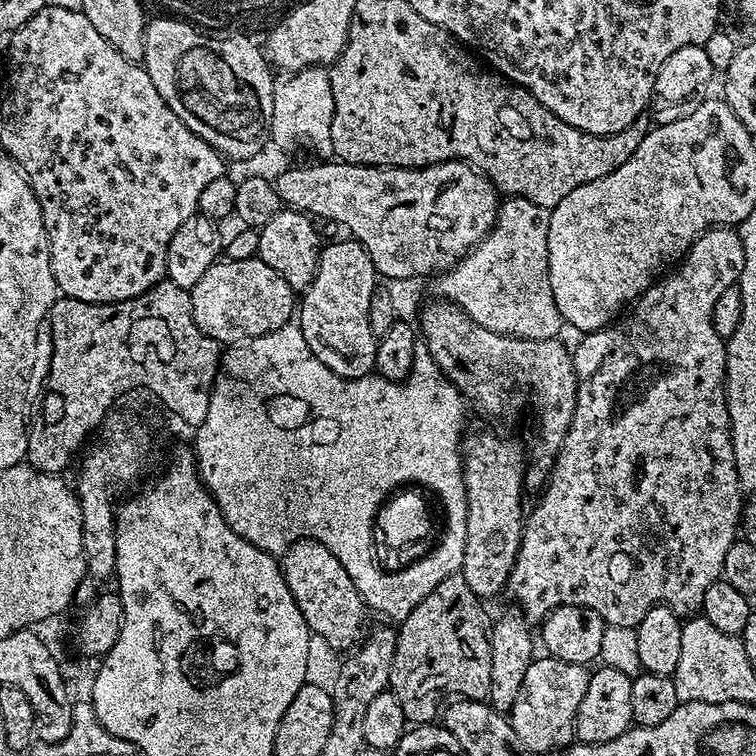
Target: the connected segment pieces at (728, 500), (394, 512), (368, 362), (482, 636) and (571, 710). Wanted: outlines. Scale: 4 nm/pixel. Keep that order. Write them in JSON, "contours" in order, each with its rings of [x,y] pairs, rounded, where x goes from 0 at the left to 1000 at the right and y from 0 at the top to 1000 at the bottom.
{"contours":[[[[954,299],[940,302],[925,312],[910,329],[909,339],[898,345],[893,357],[868,372],[852,390],[840,398],[835,409],[836,419],[821,434],[806,431],[791,439],[776,440],[772,450],[759,460],[757,478],[762,484],[765,500],[765,532],[759,542],[759,553],[754,558],[754,569],[743,585],[735,615],[725,639],[713,652],[714,663],[709,673],[697,679],[693,701],[688,705],[688,726],[685,738],[673,762],[671,782],[684,794],[687,808],[694,816],[709,823],[718,821],[734,804],[743,802],[770,802],[786,807],[794,813],[800,827],[828,828],[840,831],[854,817],[861,804],[872,799],[882,799],[896,815],[914,816],[931,803],[934,780],[946,767],[954,766],[960,728],[976,713],[979,680],[981,676],[981,642],[976,632],[971,590],[968,589],[968,554],[963,546],[963,520],[960,499],[963,495],[963,462],[960,450],[951,444],[944,429],[944,407],[959,384],[972,377],[984,356],[984,321],[972,300]]],[[[546,635],[536,644],[528,647],[522,653],[513,657],[512,661],[504,667],[503,673],[497,677],[497,687],[492,689],[492,725],[497,729],[497,742],[503,746],[509,757],[530,757],[537,749],[542,749],[548,742],[556,741],[558,737],[565,735],[571,729],[574,721],[581,716],[587,702],[587,680],[585,668],[579,657],[577,657],[578,648],[569,644],[566,640],[560,640],[556,635]]],[[[467,315],[456,316],[446,323],[430,321],[425,327],[423,351],[415,373],[409,381],[401,382],[399,396],[394,402],[394,427],[405,447],[405,458],[415,463],[415,474],[421,474],[426,484],[437,484],[437,489],[442,489],[442,495],[452,500],[472,503],[488,496],[497,485],[500,446],[489,437],[489,394],[500,380],[500,361],[480,324]]],[[[604,759],[595,765],[585,765],[585,770],[579,770],[579,775],[574,775],[574,780],[569,780],[569,786],[563,786],[563,791],[558,791],[558,796],[553,796],[553,802],[548,802],[548,807],[542,807],[540,816],[536,820],[528,821],[524,839],[524,864],[516,881],[513,910],[524,921],[526,929],[530,930],[532,939],[536,942],[536,950],[540,955],[554,960],[575,954],[579,947],[579,937],[577,942],[577,925],[581,923],[582,915],[589,915],[593,923],[646,926],[646,919],[648,918],[648,860],[651,858],[651,848],[648,845],[647,827],[644,824],[640,827],[640,802],[643,802],[642,795],[632,786],[627,786],[626,780],[622,780],[616,765]]],[[[724,865],[705,872],[701,886],[696,886],[696,897],[690,897],[690,913],[685,913],[685,923],[680,923],[680,934],[675,951],[680,960],[680,971],[690,976],[690,981],[705,997],[714,995],[735,995],[751,988],[762,979],[762,951],[765,934],[770,934],[770,923],[775,923],[775,907],[780,902],[783,889],[774,880],[759,876],[743,876],[734,868]]]]}

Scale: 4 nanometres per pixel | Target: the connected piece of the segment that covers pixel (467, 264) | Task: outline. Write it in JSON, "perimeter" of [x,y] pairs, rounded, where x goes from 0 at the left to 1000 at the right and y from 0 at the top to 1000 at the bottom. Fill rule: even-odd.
{"perimeter":[[[671,261],[660,271],[660,286],[649,311],[642,313],[607,349],[575,366],[575,390],[604,402],[614,409],[618,418],[627,421],[627,426],[643,431],[649,439],[690,450],[729,450],[739,446],[743,425],[725,361],[725,311],[729,287],[726,276],[712,272],[696,262]]]}

